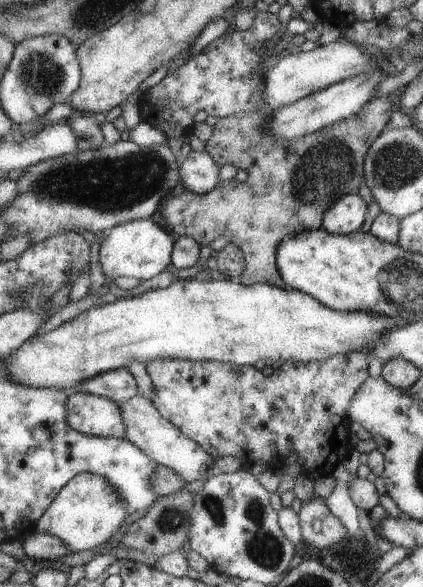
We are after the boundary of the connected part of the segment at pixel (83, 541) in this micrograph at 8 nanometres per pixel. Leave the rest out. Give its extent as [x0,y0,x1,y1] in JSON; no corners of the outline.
[33,472,126,552]

